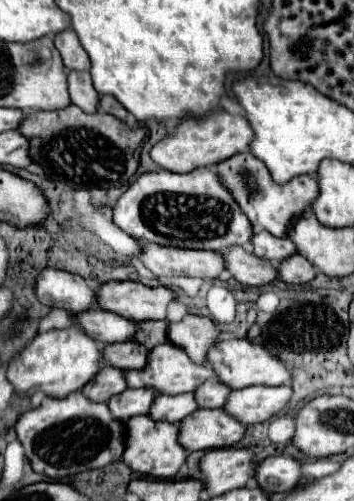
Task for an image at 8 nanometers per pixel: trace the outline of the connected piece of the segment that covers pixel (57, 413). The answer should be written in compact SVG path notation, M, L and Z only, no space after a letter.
M80 391L64 397L46 397L38 409L26 411L16 421L16 435L22 443L30 467L50 479L100 469L118 461L124 453L124 425L116 421L106 403L94 403Z

